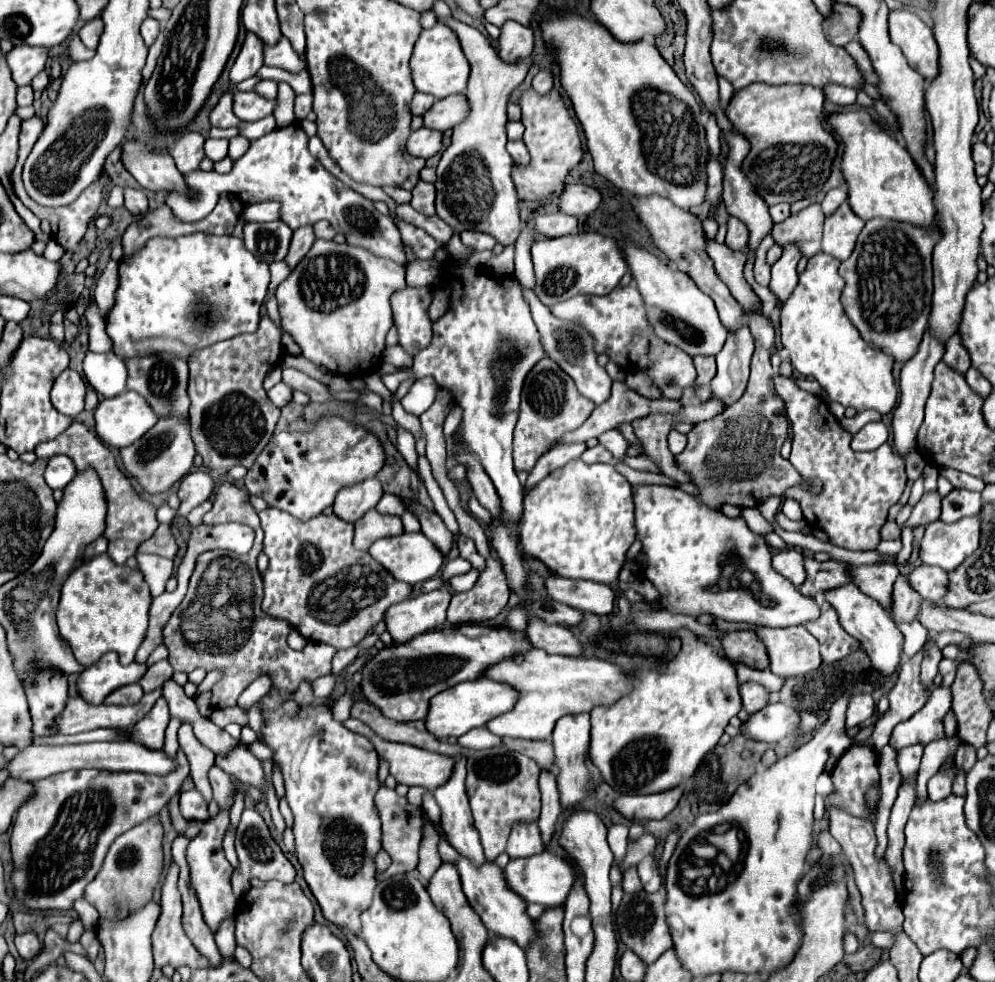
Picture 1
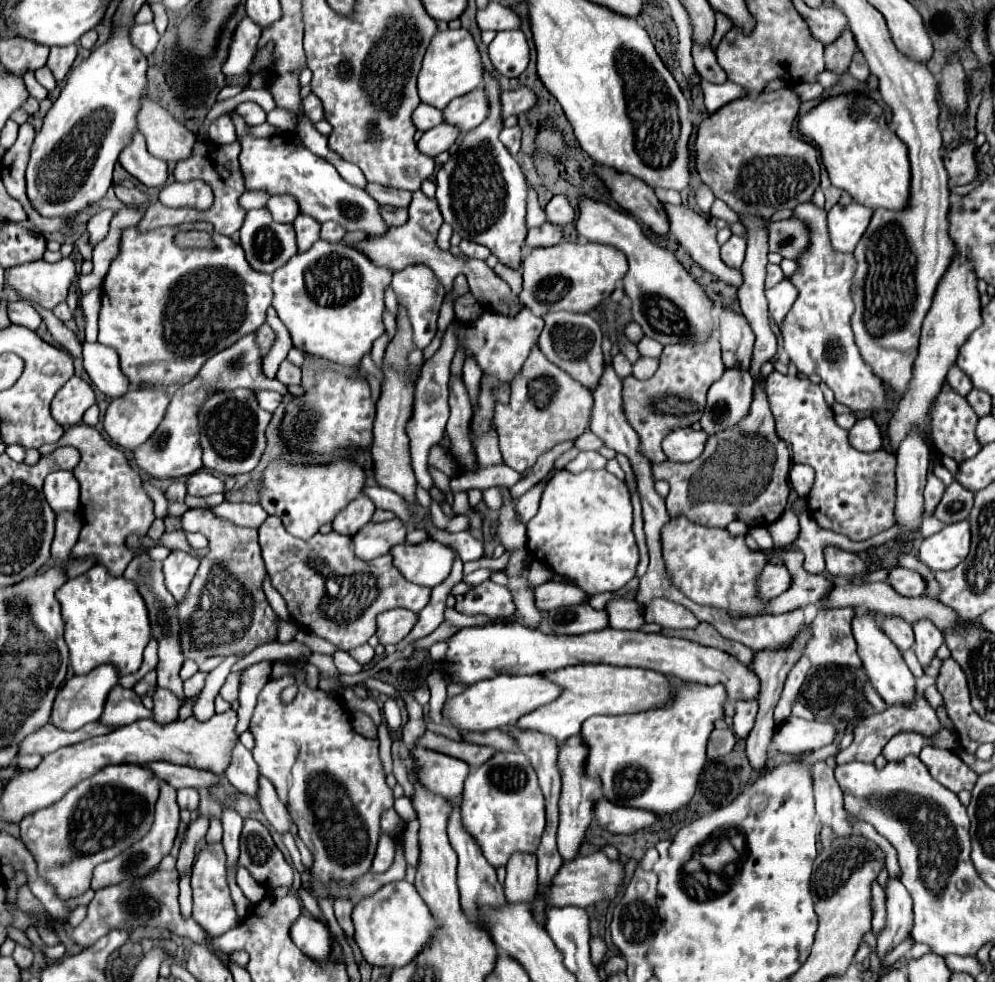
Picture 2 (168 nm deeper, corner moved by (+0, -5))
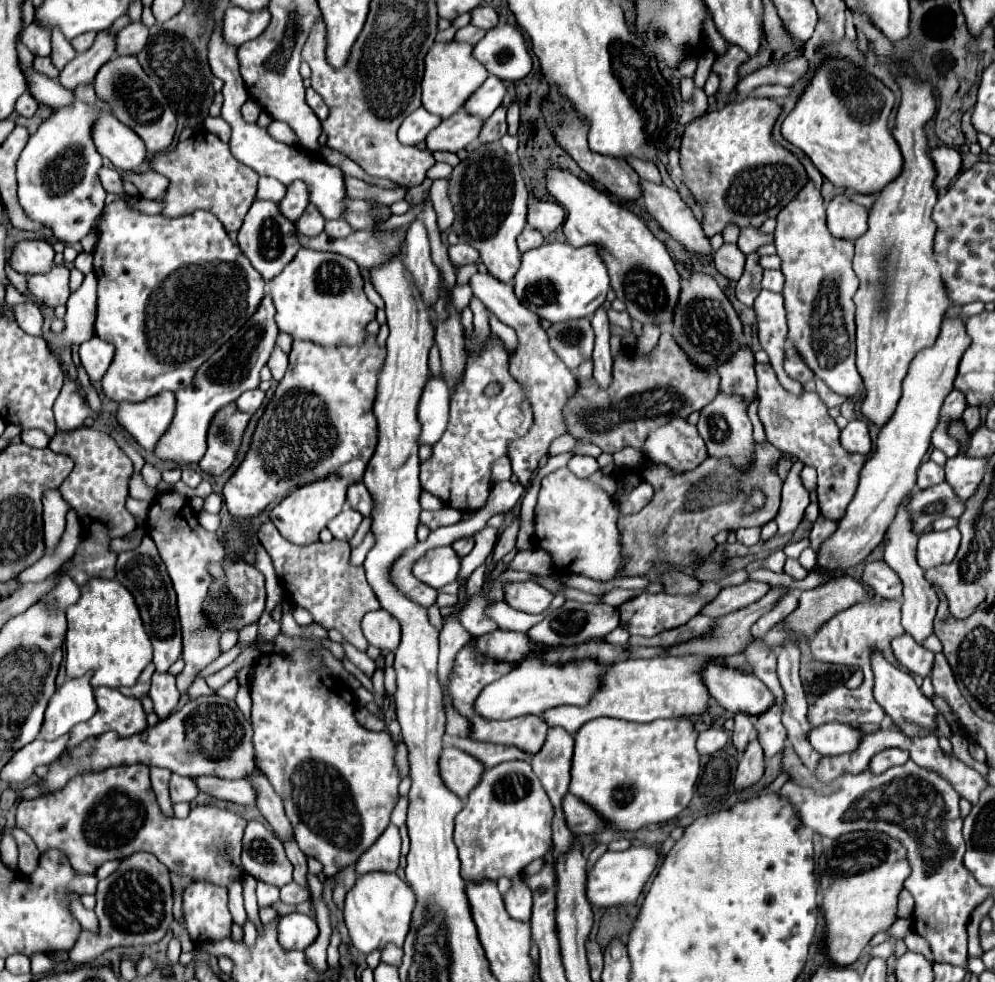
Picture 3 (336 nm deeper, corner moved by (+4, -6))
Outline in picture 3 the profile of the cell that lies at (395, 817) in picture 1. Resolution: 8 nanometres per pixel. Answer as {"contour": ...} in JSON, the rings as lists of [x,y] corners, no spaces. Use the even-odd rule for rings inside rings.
{"contour":[[[287,883],[281,887],[281,901],[289,903],[289,905],[299,905],[305,901],[311,901],[311,889],[309,887],[301,887],[297,883]]]}

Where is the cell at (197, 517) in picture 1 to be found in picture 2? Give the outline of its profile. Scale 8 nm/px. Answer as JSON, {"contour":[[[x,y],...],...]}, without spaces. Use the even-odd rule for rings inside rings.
{"contour":[[[216,494],[216,497],[211,498],[197,498],[191,495],[185,496],[185,503],[189,509],[191,508],[198,508],[198,507],[209,507],[209,506],[216,506],[217,504],[221,504],[225,497],[223,494]]]}

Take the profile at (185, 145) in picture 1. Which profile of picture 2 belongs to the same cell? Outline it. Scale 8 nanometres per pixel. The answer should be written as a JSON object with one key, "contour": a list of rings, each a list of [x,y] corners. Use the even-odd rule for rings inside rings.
{"contour":[[[147,94],[141,98],[137,128],[147,138],[149,154],[165,162],[185,160],[197,140],[193,132],[189,132],[181,122],[173,118],[173,114],[169,114],[159,102],[151,100]]]}

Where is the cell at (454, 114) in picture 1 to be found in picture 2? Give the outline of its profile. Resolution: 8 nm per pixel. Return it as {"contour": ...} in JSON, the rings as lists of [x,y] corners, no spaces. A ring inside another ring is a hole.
{"contour":[[[479,86],[477,90],[471,90],[469,94],[453,100],[445,110],[445,122],[461,126],[463,132],[469,132],[477,128],[489,114],[489,102],[485,88]]]}

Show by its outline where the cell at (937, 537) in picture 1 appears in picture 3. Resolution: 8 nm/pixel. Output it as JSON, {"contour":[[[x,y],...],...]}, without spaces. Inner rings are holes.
{"contour":[[[957,527],[947,531],[929,531],[919,537],[917,545],[917,561],[927,571],[929,567],[937,567],[943,563],[951,563],[959,551],[961,533]]]}

